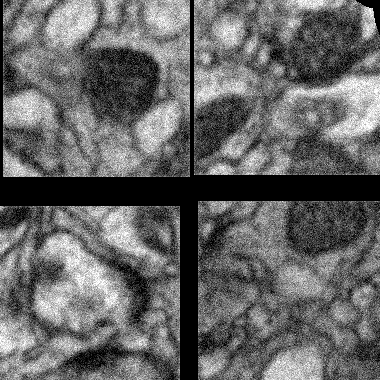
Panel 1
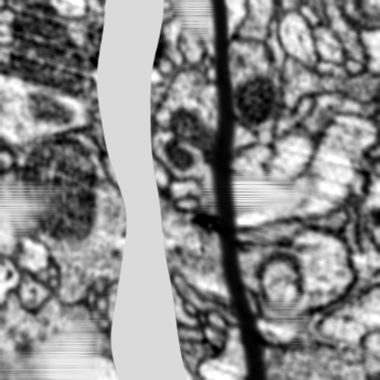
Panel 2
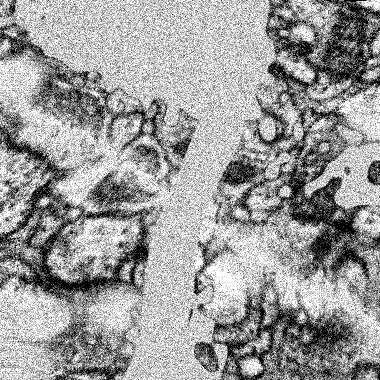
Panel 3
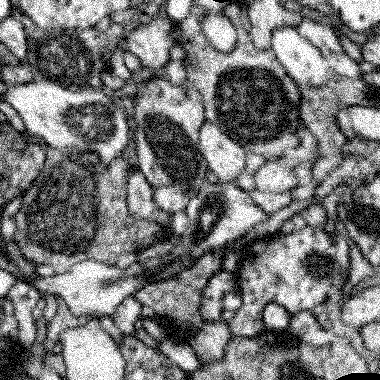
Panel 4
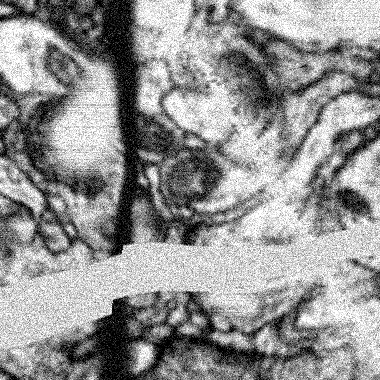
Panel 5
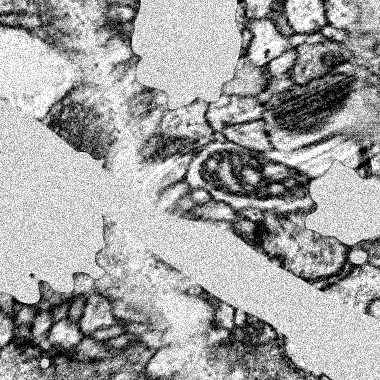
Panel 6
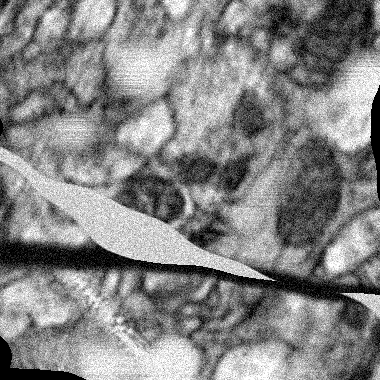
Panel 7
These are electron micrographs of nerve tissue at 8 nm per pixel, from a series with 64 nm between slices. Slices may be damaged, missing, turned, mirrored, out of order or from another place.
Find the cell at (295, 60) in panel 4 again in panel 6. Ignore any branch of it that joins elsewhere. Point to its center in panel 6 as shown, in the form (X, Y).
(305, 14)

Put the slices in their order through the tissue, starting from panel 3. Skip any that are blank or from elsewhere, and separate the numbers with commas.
3, 6, 7, 2, 5, 1, 4

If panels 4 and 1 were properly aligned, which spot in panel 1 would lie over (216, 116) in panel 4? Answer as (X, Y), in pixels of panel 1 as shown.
(156, 96)

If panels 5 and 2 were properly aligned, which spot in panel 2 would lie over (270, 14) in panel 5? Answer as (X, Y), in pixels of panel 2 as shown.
(293, 44)

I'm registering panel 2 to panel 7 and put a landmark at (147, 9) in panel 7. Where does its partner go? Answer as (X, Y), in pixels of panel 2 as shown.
(250, 31)

